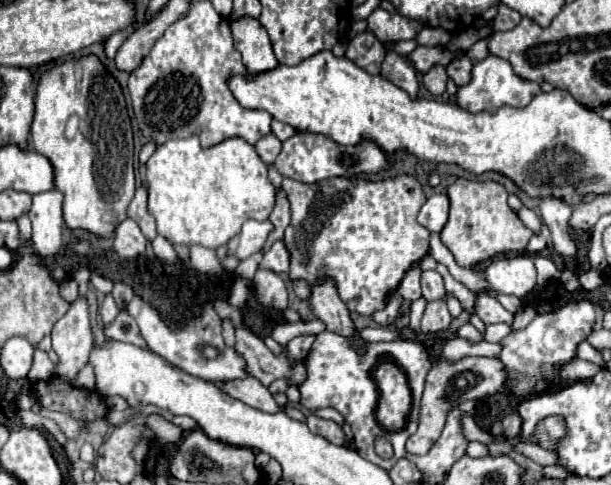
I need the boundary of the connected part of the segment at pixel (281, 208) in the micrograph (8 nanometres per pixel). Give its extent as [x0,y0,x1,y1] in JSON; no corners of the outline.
[263,189,291,251]

